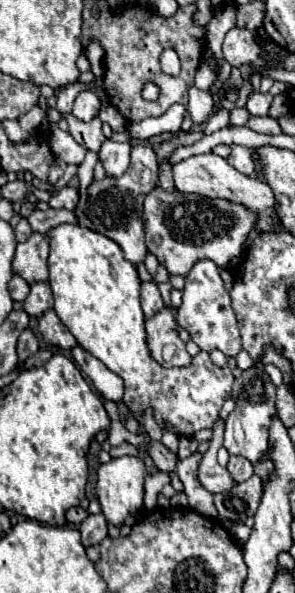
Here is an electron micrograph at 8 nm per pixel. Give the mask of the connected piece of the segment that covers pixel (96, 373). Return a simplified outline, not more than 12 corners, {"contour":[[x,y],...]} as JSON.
{"contour":[[83,347],[73,357],[103,399],[123,399],[123,379]]}

